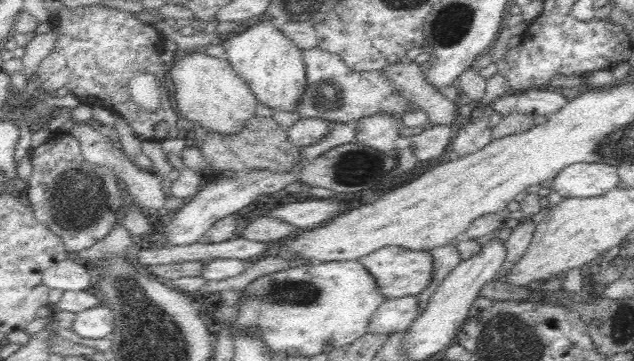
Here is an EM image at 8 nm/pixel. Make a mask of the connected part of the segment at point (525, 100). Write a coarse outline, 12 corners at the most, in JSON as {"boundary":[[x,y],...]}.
{"boundary":[[537,88],[516,92],[516,112],[547,118],[567,102]]}

